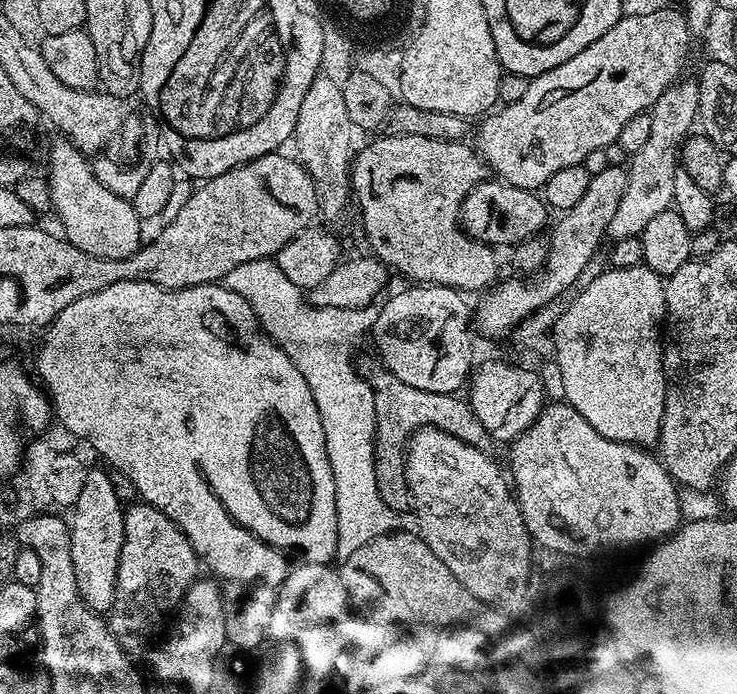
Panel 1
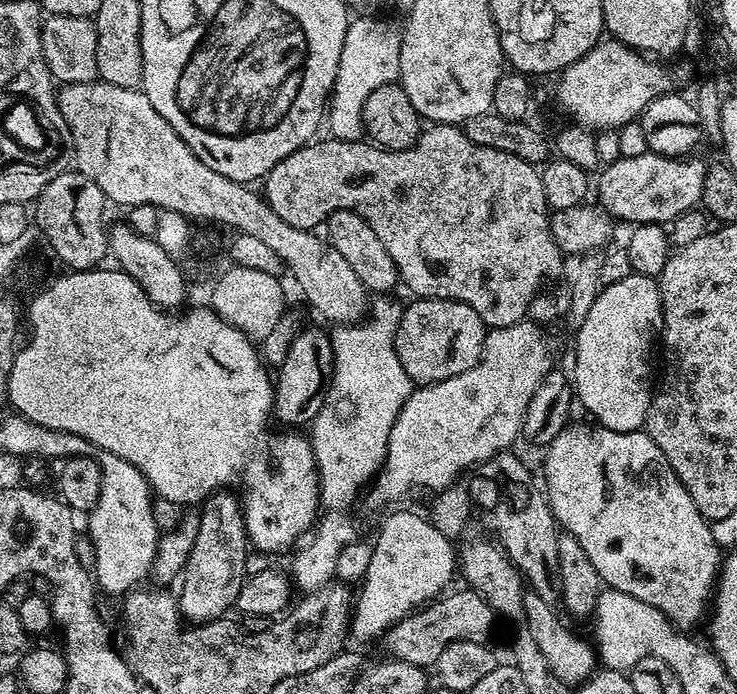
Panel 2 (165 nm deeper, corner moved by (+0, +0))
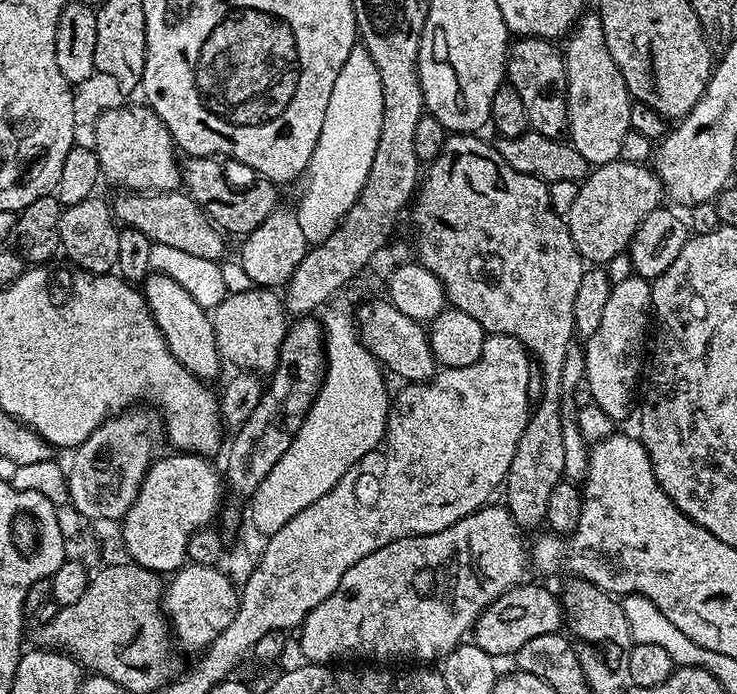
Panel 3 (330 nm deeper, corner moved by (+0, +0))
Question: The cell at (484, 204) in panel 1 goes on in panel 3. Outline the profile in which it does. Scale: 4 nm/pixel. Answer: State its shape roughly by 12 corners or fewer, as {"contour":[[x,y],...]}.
{"contour":[[648,164],[595,165],[566,213],[585,261],[607,265],[661,207]]}

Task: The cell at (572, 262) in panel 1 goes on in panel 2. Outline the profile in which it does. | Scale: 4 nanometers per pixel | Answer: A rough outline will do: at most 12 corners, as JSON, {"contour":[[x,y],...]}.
{"contour":[[621,156],[599,207],[632,226],[667,225],[700,204],[709,165]]}

